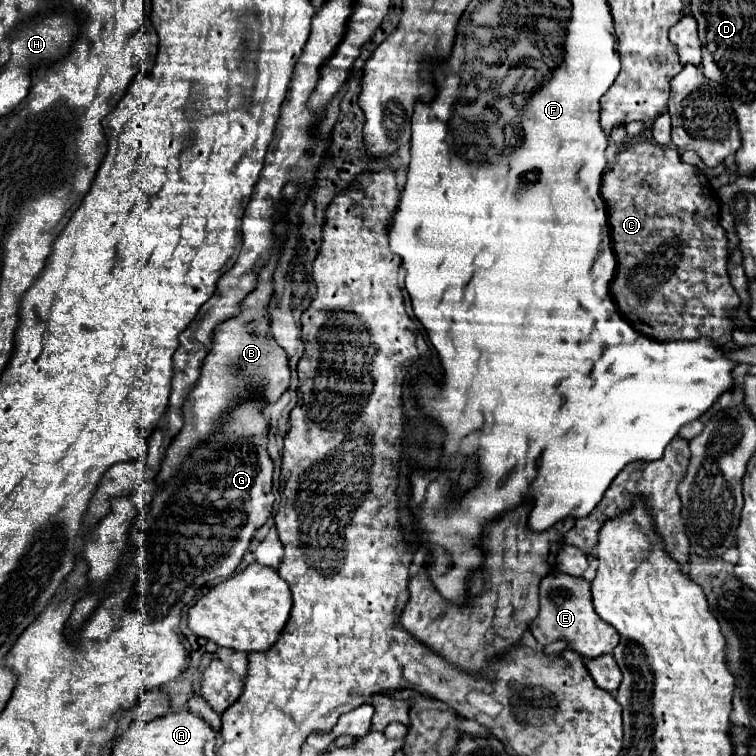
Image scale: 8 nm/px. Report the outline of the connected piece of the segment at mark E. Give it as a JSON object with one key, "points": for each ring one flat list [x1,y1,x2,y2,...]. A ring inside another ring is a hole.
{"points":[[559,570,549,572,539,586,539,604,541,604,539,614,529,624,529,630,539,644,547,646,555,640,567,640,571,650,589,658,611,654,613,648,619,644,619,632,615,632,615,628,603,622,593,610,591,586,585,578,567,576,565,572]]}

